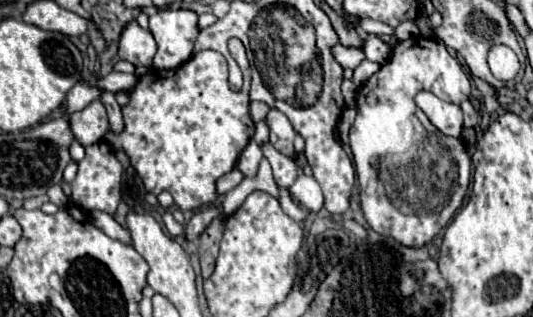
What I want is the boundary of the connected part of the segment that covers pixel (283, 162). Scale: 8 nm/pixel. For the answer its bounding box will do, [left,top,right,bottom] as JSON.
[263,145,297,187]

